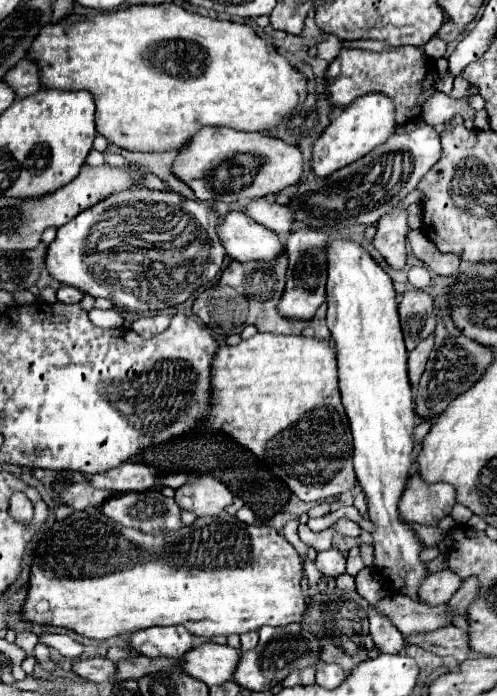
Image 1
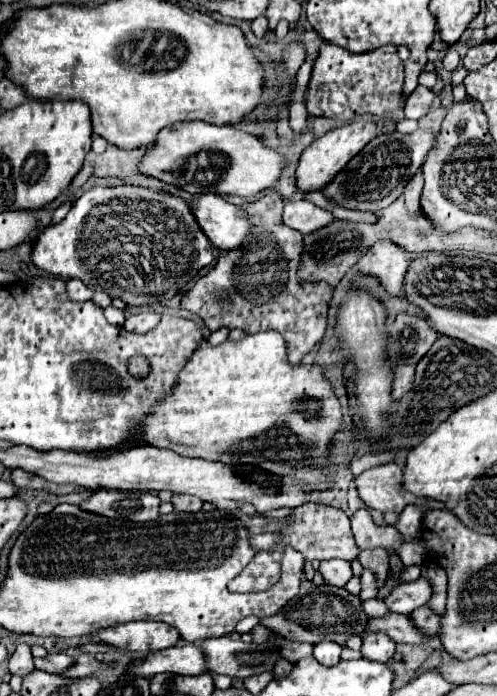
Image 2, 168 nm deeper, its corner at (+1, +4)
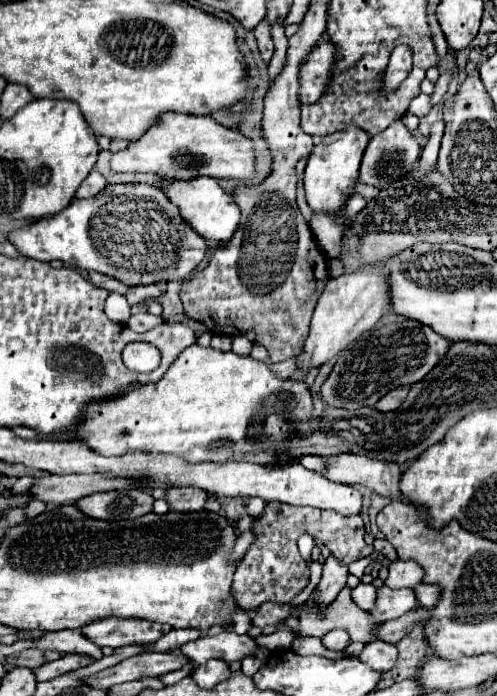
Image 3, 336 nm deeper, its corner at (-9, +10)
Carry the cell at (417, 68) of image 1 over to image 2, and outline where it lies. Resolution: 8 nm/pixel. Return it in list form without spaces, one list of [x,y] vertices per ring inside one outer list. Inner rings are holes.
[[[323,42],[319,48],[319,56],[313,64],[313,72],[307,88],[307,110],[311,116],[333,118],[337,124],[349,124],[355,116],[361,114],[391,116],[395,118],[395,122],[403,120],[403,62],[397,56],[397,46],[385,44],[373,52],[353,54],[341,46]]]

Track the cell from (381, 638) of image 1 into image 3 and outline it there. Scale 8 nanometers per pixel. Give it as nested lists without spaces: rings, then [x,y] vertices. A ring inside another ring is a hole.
[[[373,640],[373,642],[365,644],[365,650],[359,656],[359,660],[363,660],[373,670],[387,672],[387,670],[391,670],[395,666],[397,654],[399,652],[397,652],[395,644],[389,644],[389,642],[383,642],[383,640]]]

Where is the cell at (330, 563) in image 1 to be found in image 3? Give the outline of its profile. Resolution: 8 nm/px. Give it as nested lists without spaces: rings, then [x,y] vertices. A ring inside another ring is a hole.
[[[329,556],[323,564],[323,578],[317,586],[319,606],[327,606],[329,602],[333,602],[337,598],[337,594],[341,592],[341,588],[347,584],[347,578],[349,578],[347,564],[343,564],[337,558]]]

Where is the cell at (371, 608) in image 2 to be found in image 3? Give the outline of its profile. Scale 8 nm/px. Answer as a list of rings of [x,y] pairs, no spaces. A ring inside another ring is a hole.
[[[361,582],[357,588],[353,588],[353,600],[359,608],[363,610],[371,610],[375,606],[375,598],[377,598],[377,590],[373,584],[365,584]]]

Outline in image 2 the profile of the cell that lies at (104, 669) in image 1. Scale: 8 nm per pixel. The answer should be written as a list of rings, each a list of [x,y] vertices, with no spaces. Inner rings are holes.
[[[47,654],[45,658],[35,658],[33,662],[37,670],[49,672],[49,674],[61,674],[73,664],[73,658],[67,654]]]

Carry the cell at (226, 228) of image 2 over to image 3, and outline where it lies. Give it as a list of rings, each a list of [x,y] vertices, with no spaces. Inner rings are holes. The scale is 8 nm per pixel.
[[[195,178],[189,182],[181,182],[181,180],[171,180],[167,186],[163,186],[163,190],[167,192],[169,200],[173,204],[179,206],[181,216],[207,240],[215,240],[215,242],[227,242],[231,238],[231,234],[235,234],[235,230],[239,228],[239,218],[241,218],[241,210],[239,206],[233,202],[231,194],[225,192],[215,178]]]

